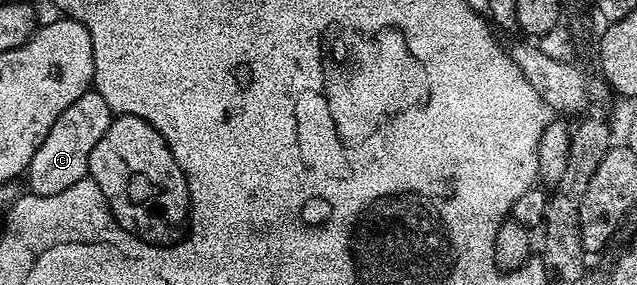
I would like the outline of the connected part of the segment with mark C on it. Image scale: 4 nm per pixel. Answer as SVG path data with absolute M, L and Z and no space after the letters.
M95 89L86 90L49 128L49 136L37 148L33 160L27 166L25 179L29 185L30 193L37 196L57 196L57 192L65 192L73 184L77 184L88 177L89 156L93 148L97 148L97 140L105 136L113 115L105 96L101 96Z

